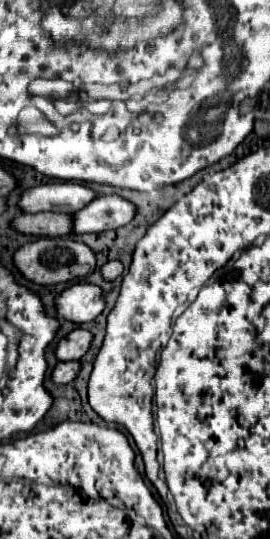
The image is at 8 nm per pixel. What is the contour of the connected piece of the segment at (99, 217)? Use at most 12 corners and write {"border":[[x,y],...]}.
{"border":[[118,194],[100,196],[74,214],[74,232],[130,224],[136,206]]}

